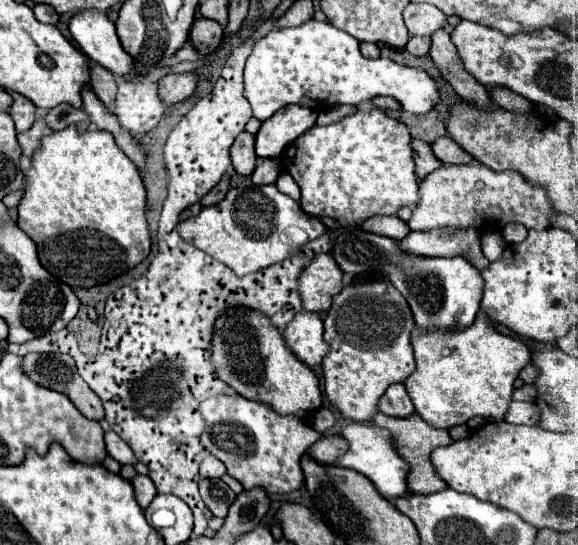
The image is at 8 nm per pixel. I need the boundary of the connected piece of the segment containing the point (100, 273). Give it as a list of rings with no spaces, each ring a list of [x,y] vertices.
[[[68,125],[62,131],[56,131],[48,137],[42,137],[40,147],[34,151],[32,155],[32,165],[30,169],[24,171],[26,175],[26,185],[24,185],[24,195],[18,203],[18,227],[38,245],[38,257],[40,263],[60,281],[68,283],[70,287],[94,287],[94,285],[102,285],[118,275],[122,275],[126,269],[136,267],[148,253],[150,253],[150,233],[148,233],[148,225],[146,225],[146,215],[144,215],[144,207],[146,207],[146,193],[144,193],[144,183],[140,179],[138,167],[122,153],[122,149],[118,149],[118,145],[114,143],[114,137],[108,131],[84,131],[80,133],[74,125]]]

